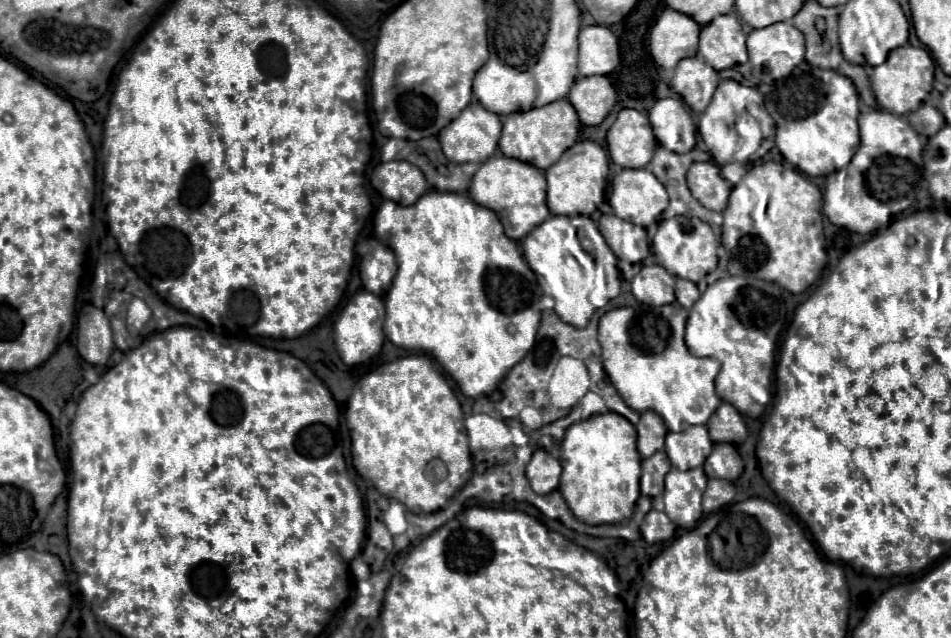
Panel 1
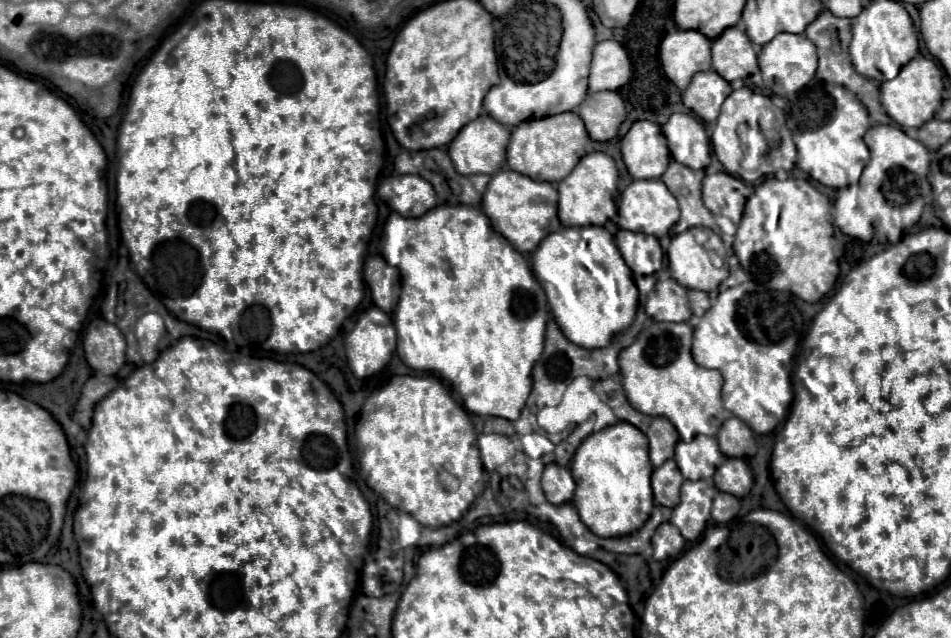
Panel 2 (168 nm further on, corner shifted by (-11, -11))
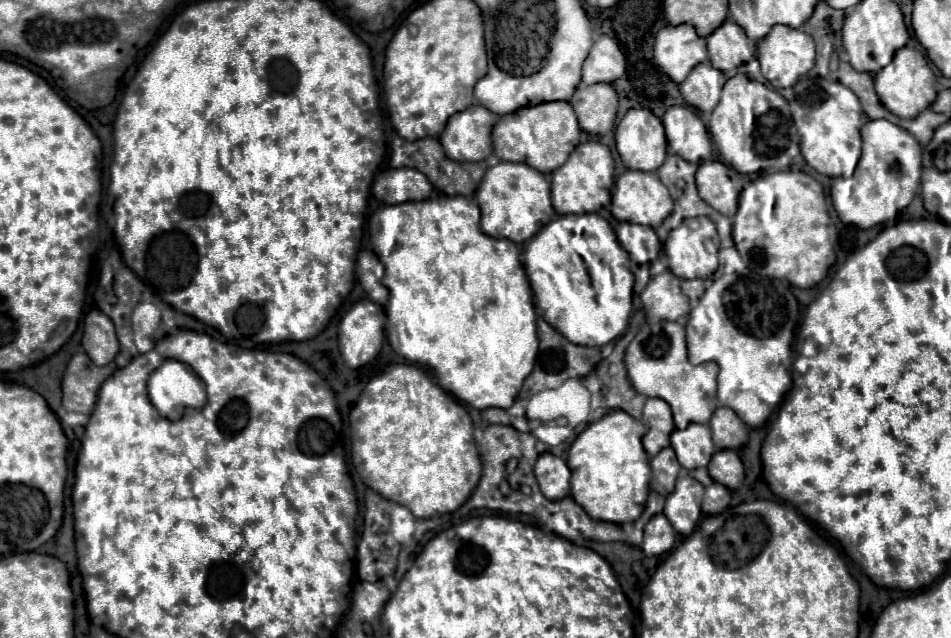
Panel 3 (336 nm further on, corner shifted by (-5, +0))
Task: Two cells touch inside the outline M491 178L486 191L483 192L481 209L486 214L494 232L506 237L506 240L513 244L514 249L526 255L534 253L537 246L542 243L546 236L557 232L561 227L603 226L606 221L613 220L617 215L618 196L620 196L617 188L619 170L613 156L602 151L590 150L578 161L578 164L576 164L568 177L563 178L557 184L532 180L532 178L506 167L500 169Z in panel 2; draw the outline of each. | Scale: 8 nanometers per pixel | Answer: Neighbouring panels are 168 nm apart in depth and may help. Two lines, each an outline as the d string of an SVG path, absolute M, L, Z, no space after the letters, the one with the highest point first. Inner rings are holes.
M590 150L567 178L556 184L558 197L558 219L563 227L585 228L603 226L617 215L619 170L613 156L602 151Z
M506 167L491 178L483 192L481 209L494 232L506 237L518 252L526 255L534 253L546 236L563 227L558 219L559 194L556 184L532 180Z

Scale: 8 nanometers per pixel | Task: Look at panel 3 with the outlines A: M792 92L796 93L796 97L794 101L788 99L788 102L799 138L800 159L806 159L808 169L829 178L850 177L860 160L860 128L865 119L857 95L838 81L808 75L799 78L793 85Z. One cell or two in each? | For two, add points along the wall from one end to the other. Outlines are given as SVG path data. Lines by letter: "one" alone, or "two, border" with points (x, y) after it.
A: one

